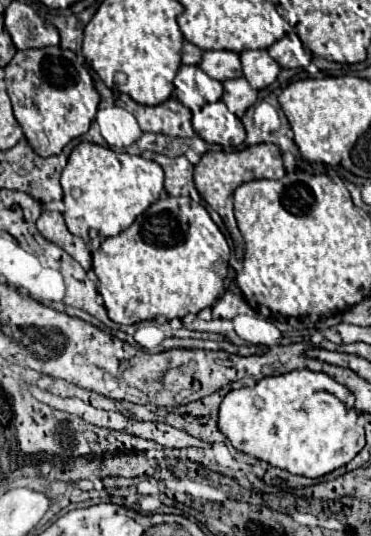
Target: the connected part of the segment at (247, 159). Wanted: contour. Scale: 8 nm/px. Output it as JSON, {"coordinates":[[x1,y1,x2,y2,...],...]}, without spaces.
{"coordinates":[[260,143,260,145,252,145,246,147,242,151,232,151,232,153,224,153,224,151,208,151,202,155,200,163,194,167,194,183,196,189,200,193,200,197,214,209,218,211,218,215,224,219,228,233,232,237,232,247,238,259,244,257,244,239,240,235,240,229,236,225,234,219,234,207,232,207,232,195,236,191,236,187,240,187,242,183,254,181,254,179,282,179,284,177,284,165,282,153,279,147,273,143]]}

